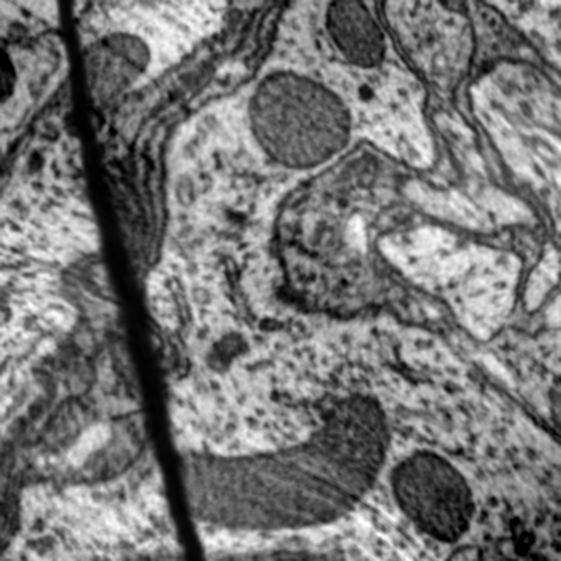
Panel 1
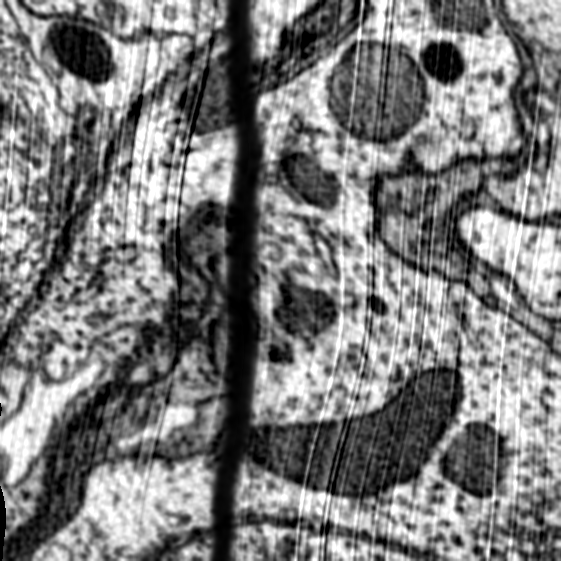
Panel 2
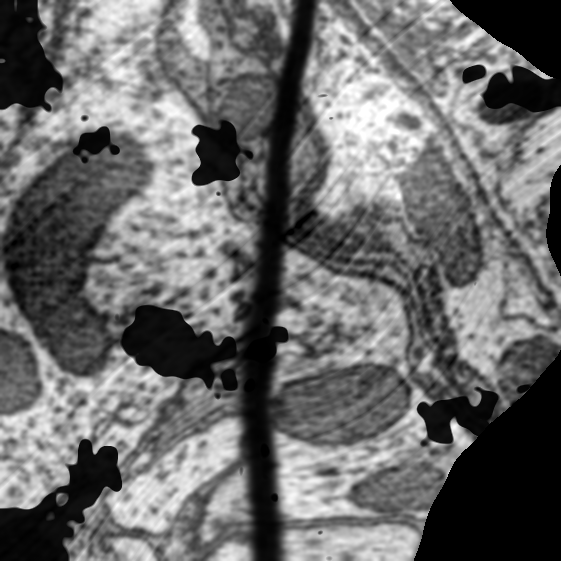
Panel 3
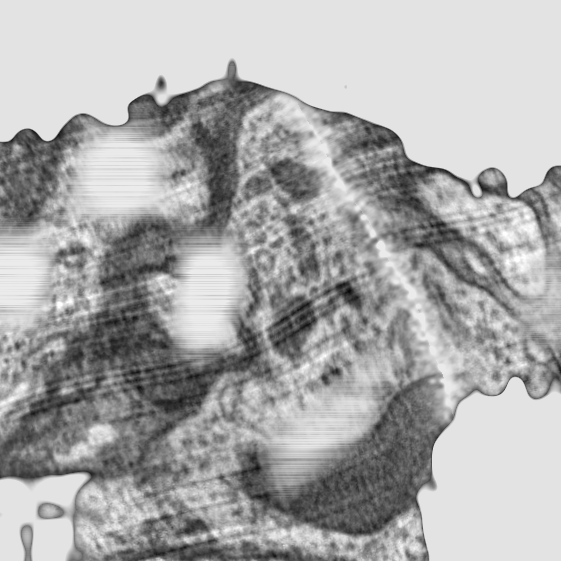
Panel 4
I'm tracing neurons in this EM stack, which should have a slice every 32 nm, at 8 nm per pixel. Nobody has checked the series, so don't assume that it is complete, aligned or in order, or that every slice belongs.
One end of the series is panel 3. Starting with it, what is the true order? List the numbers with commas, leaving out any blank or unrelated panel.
3, 1, 4, 2

